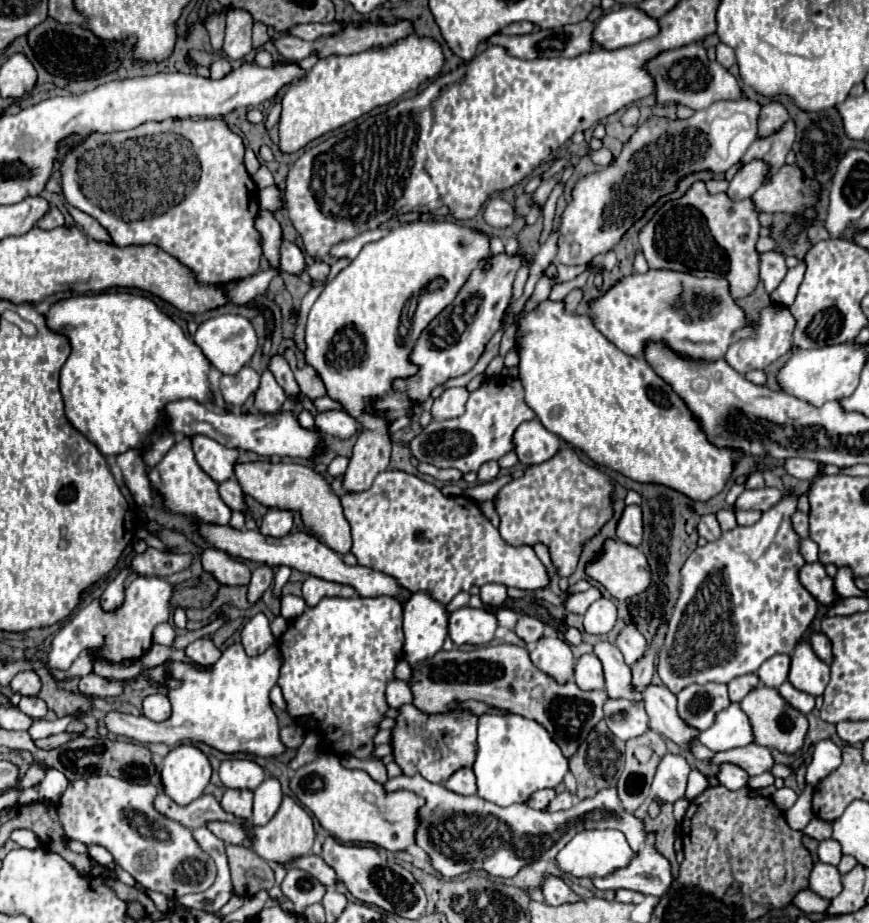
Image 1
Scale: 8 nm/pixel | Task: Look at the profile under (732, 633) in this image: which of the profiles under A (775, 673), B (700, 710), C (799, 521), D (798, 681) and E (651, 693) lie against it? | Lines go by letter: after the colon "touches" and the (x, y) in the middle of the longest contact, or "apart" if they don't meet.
A: touches (770, 657)
B: touches (701, 684)
C: touches (793, 526)
D: touches (795, 647)
E: touches (669, 689)

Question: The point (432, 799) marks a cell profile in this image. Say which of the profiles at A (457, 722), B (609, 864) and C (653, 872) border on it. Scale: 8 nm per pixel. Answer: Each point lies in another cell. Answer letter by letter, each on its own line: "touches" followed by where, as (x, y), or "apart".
A: touches (423, 777)
B: touches (600, 829)
C: touches (642, 843)

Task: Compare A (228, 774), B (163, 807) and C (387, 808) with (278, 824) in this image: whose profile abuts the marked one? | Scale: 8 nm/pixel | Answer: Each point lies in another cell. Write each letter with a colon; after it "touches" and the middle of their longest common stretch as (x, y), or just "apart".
A: apart
B: touches (253, 834)
C: touches (302, 805)

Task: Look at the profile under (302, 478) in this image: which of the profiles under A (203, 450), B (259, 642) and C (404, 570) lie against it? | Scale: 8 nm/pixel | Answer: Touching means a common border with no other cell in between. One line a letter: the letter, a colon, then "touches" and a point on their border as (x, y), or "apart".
A: touches (234, 468)
B: apart
C: touches (347, 523)

